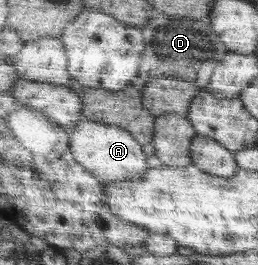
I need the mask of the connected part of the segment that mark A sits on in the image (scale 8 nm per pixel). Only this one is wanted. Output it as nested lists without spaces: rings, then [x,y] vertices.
[[[86,118],[79,122],[79,126],[73,128],[70,134],[71,149],[74,150],[77,160],[104,181],[125,182],[125,180],[133,180],[133,182],[141,182],[147,178],[151,166],[149,166],[149,156],[143,150],[144,144],[138,141],[135,135],[126,128]]]

